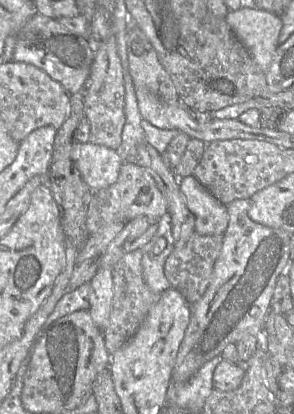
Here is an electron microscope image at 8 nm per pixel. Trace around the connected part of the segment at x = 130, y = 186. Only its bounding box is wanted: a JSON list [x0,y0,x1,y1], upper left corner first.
[86,162,168,234]

